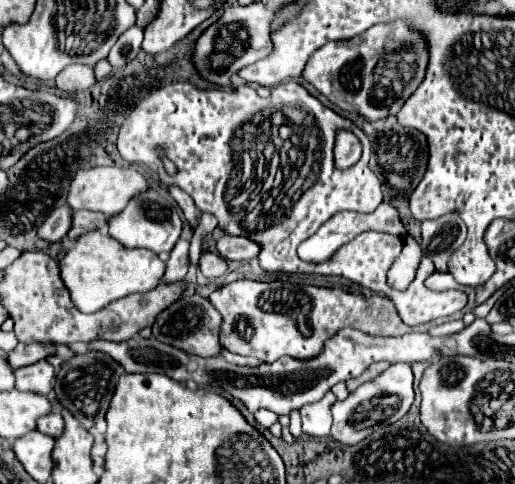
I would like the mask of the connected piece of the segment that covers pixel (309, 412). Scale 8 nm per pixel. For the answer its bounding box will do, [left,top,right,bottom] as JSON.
[301,392,335,438]

